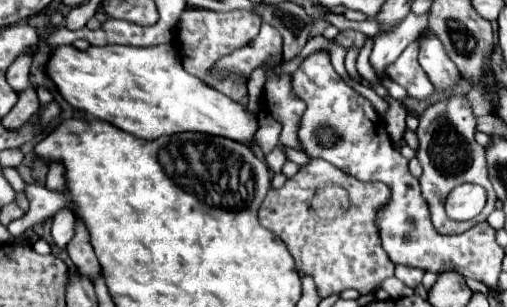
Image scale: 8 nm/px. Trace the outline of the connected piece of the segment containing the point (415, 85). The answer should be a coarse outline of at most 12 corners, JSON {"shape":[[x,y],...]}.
{"shape":[[418,41],[410,43],[386,73],[410,97],[432,97],[428,75],[418,65]]}

